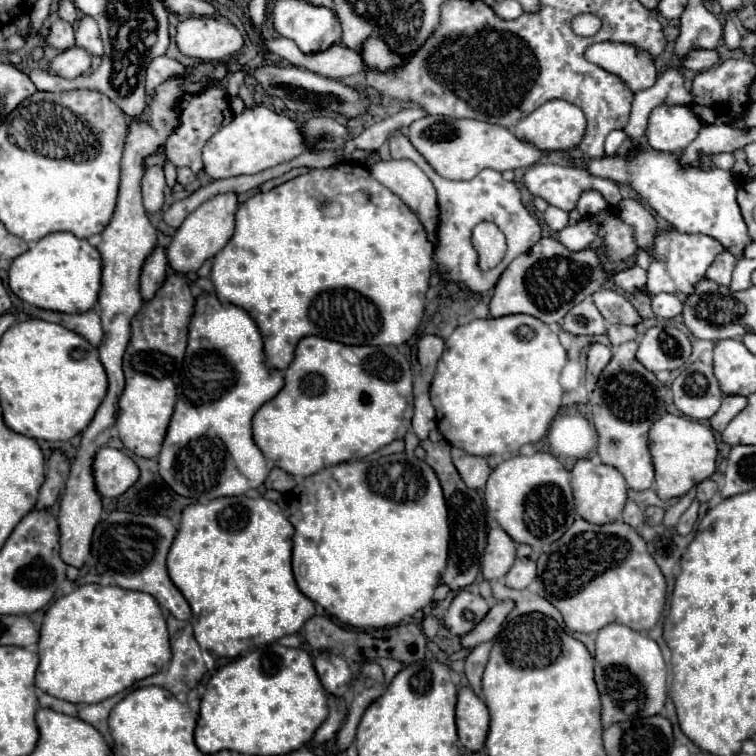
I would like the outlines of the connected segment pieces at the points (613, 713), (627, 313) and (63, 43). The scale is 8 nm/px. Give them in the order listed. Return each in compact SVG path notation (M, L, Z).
M608 624L596 636L594 654L596 686L602 696L602 724L624 722L630 718L648 718L660 714L666 704L668 668L660 646L642 632L636 632L624 624Z
M598 290L594 294L594 304L598 306L600 314L608 324L628 324L628 326L638 326L642 322L642 316L638 310L630 304L630 300L616 290Z
M56 20L48 34L44 36L44 44L50 46L50 48L56 48L56 50L66 50L70 46L74 46L74 28L72 24L64 22L64 20Z

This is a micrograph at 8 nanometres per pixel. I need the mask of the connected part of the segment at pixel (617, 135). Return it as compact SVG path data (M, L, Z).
M622 130L610 132L608 138L606 138L606 156L614 156L616 150L620 148L620 144L624 142L624 138L626 138L626 134Z

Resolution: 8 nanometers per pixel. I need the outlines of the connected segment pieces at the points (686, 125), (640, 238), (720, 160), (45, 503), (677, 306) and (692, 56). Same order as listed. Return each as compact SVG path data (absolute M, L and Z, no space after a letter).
M658 106L650 114L646 138L654 150L680 152L696 138L700 126L690 106Z
M622 200L616 206L616 214L622 222L630 224L634 230L634 242L638 250L648 252L648 256L654 256L654 238L658 232L656 218L650 210L642 206L640 200Z
M716 154L710 158L710 168L720 168L720 170L732 170L736 158L732 154Z
M52 450L46 464L48 464L48 476L40 488L40 498L38 498L36 510L46 510L52 504L56 504L62 488L66 486L68 472L70 472L70 460L66 458L66 454L62 450Z
M658 294L652 298L652 312L658 318L674 318L682 312L682 300L674 294Z
M692 50L684 60L682 66L690 68L694 72L704 72L712 68L718 62L718 52L716 50Z

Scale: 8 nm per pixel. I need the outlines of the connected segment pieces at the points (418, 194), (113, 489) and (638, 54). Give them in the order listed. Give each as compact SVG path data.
M380 160L370 168L374 178L382 182L388 190L392 190L398 198L402 198L410 210L422 222L428 240L436 246L438 242L438 200L432 182L426 174L414 166L414 162L406 160Z
M100 448L92 460L96 492L104 498L122 496L140 476L138 464L116 448Z
M598 42L586 48L586 60L616 74L632 92L646 90L656 82L654 56L636 44Z

